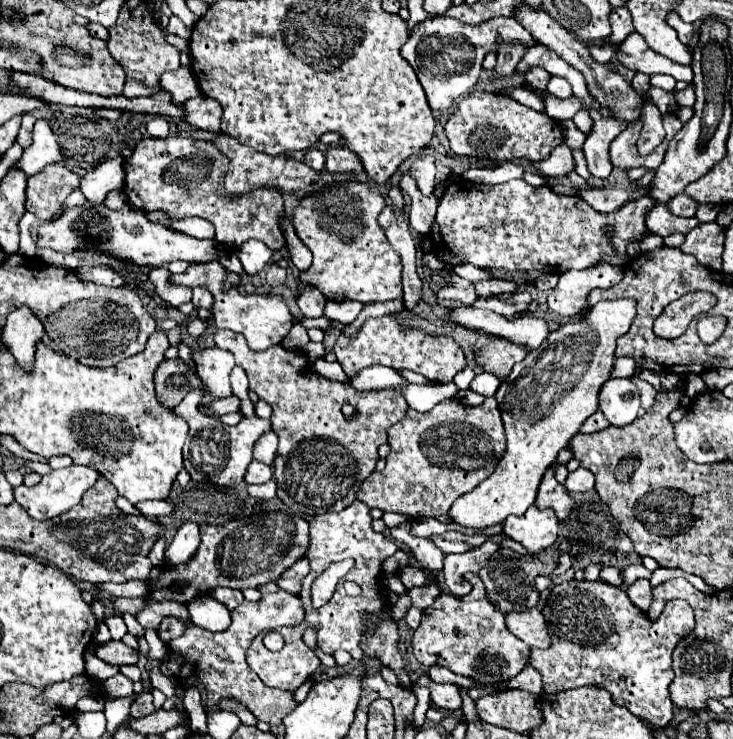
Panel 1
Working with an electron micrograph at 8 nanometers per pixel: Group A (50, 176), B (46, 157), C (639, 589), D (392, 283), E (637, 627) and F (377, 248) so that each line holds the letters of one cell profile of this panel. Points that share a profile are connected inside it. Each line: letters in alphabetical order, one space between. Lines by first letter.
A
B
C
D F
E

